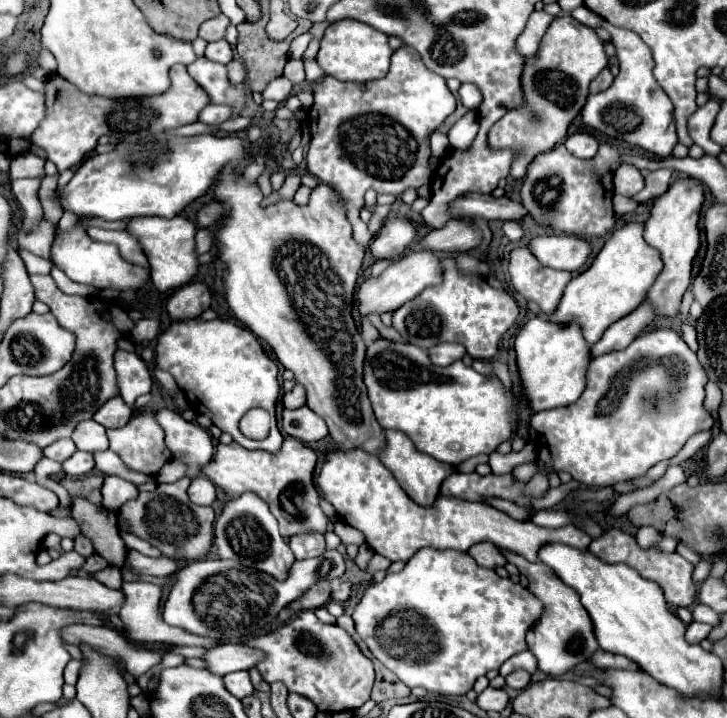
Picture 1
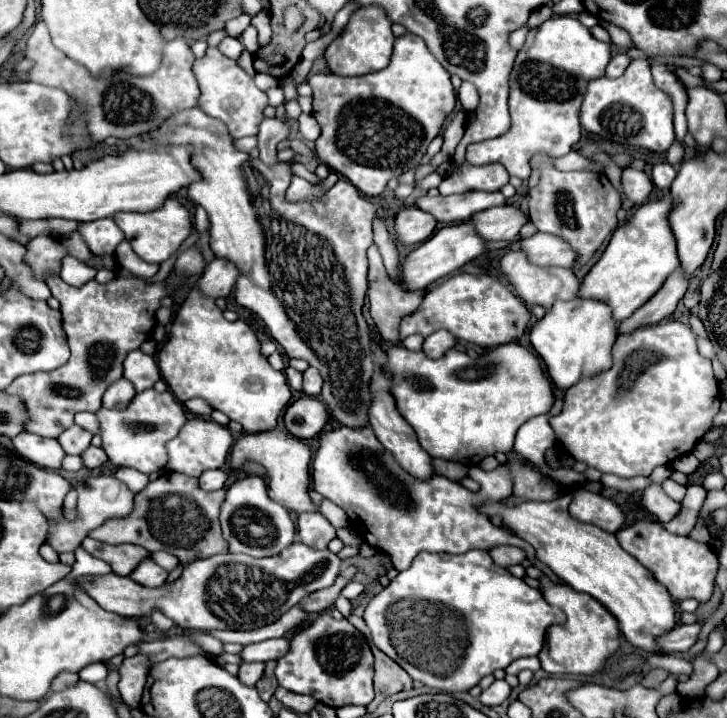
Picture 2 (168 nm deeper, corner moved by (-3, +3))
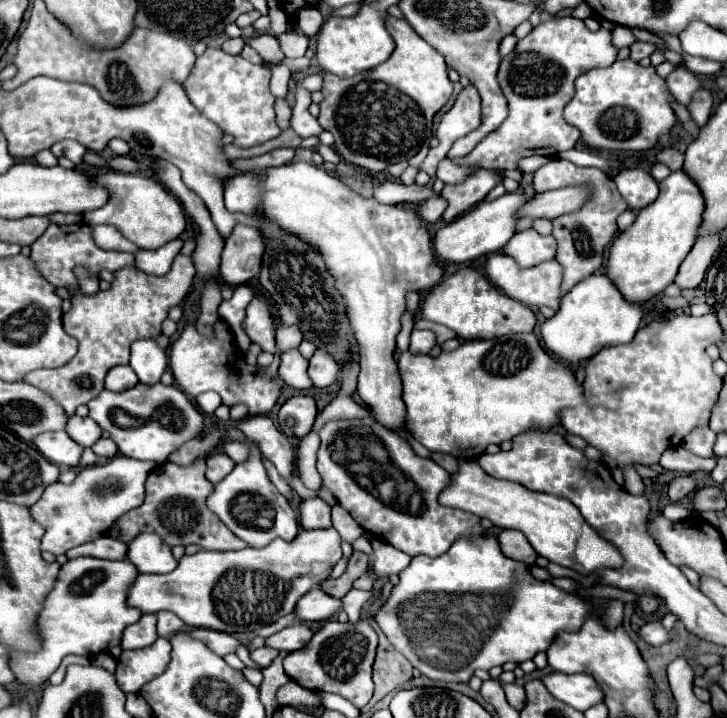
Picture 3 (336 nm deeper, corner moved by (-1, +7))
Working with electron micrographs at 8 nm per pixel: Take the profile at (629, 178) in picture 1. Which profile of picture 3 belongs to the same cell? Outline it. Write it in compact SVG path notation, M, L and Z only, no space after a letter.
M641 167L621 171L615 177L615 183L631 211L639 211L639 209L651 205L659 195L657 181Z

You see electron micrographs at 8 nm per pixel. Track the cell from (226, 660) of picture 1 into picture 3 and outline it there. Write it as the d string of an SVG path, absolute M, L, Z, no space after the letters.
M293 623L291 627L281 629L279 633L271 635L267 639L267 645L279 651L297 651L299 647L305 647L311 641L313 629L309 629L303 623Z

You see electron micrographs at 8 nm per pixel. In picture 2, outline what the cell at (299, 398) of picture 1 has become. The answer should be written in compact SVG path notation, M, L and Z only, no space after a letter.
M309 367L309 369L303 373L303 389L301 389L301 391L303 391L305 395L317 397L317 395L319 395L319 391L321 391L321 385L323 385L321 375L317 373L317 369Z

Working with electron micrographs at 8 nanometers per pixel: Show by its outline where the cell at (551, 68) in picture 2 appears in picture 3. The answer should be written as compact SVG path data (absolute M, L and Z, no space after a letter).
M563 17L563 19L549 19L539 27L533 27L531 33L517 41L515 49L503 57L497 81L503 89L503 95L509 105L509 115L501 123L499 129L489 133L467 157L453 159L459 165L479 165L483 169L517 169L517 161L529 155L545 155L555 157L561 151L573 149L579 141L579 131L563 121L563 107L571 101L575 93L575 79L589 69L609 67L617 59L617 49L611 43L611 33L607 29L589 31L581 19Z

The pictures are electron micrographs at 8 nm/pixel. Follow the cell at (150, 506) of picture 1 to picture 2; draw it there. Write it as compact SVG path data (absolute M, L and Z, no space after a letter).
M167 471L135 495L135 507L129 515L123 519L107 519L101 527L93 529L89 537L103 543L127 541L141 545L147 551L169 551L181 563L227 553L227 543L221 537L219 527L219 509L223 499L225 489L207 493L199 489L195 477Z

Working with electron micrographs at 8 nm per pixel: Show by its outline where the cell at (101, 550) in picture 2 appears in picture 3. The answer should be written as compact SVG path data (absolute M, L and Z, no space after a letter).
M103 535L95 541L83 543L71 551L67 551L69 559L75 557L103 557L103 559L125 559L127 555L127 545L119 539L113 539L109 535Z

